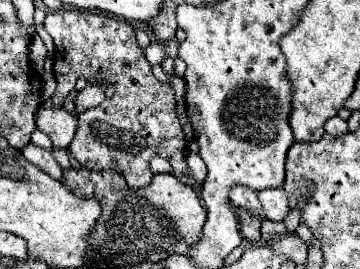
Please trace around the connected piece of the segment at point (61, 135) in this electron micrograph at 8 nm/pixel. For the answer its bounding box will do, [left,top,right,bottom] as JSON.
[36,108,78,148]

